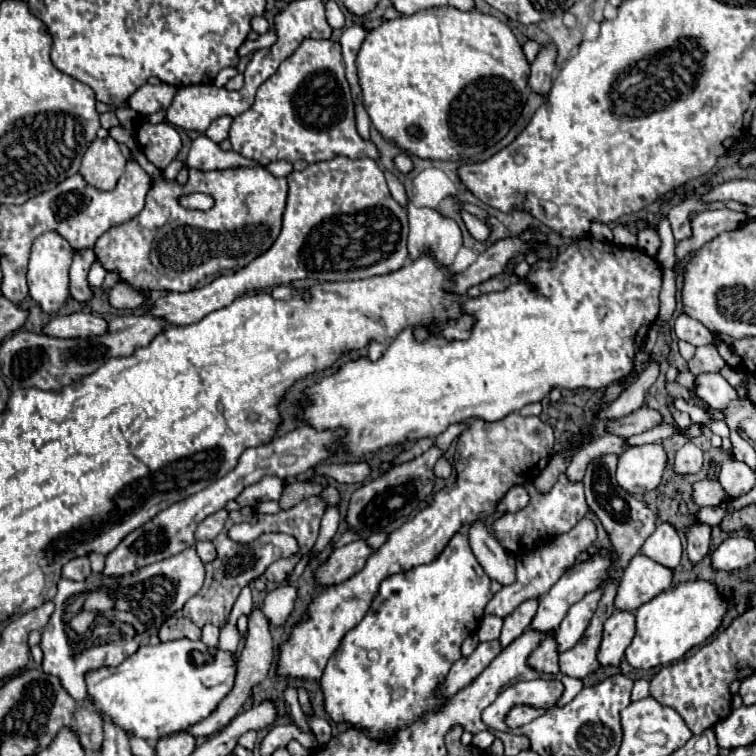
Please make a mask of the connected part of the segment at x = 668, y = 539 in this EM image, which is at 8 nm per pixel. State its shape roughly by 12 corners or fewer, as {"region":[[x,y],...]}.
{"region":[[666,521],[644,541],[640,553],[674,569],[682,543]]}

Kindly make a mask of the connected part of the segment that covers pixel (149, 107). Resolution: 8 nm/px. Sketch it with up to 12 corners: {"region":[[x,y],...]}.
{"region":[[146,83],[128,99],[140,115],[170,107],[176,87]]}

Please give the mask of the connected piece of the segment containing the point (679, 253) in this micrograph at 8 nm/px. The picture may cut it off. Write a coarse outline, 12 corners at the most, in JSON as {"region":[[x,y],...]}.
{"region":[[730,209],[698,213],[690,241],[676,243],[676,261],[724,231],[740,227],[744,213]]}

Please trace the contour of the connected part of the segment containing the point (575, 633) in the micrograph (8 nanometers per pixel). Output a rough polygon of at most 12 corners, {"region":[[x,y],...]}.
{"region":[[586,593],[570,607],[556,631],[558,651],[574,647],[604,593]]}

